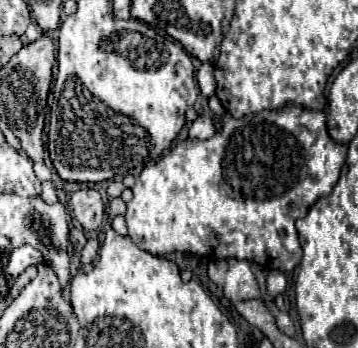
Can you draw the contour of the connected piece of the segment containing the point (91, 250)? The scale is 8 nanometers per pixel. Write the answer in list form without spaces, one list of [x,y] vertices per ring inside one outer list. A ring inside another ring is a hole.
[[[87,241],[87,245],[81,251],[81,263],[91,263],[99,251],[99,241]]]

